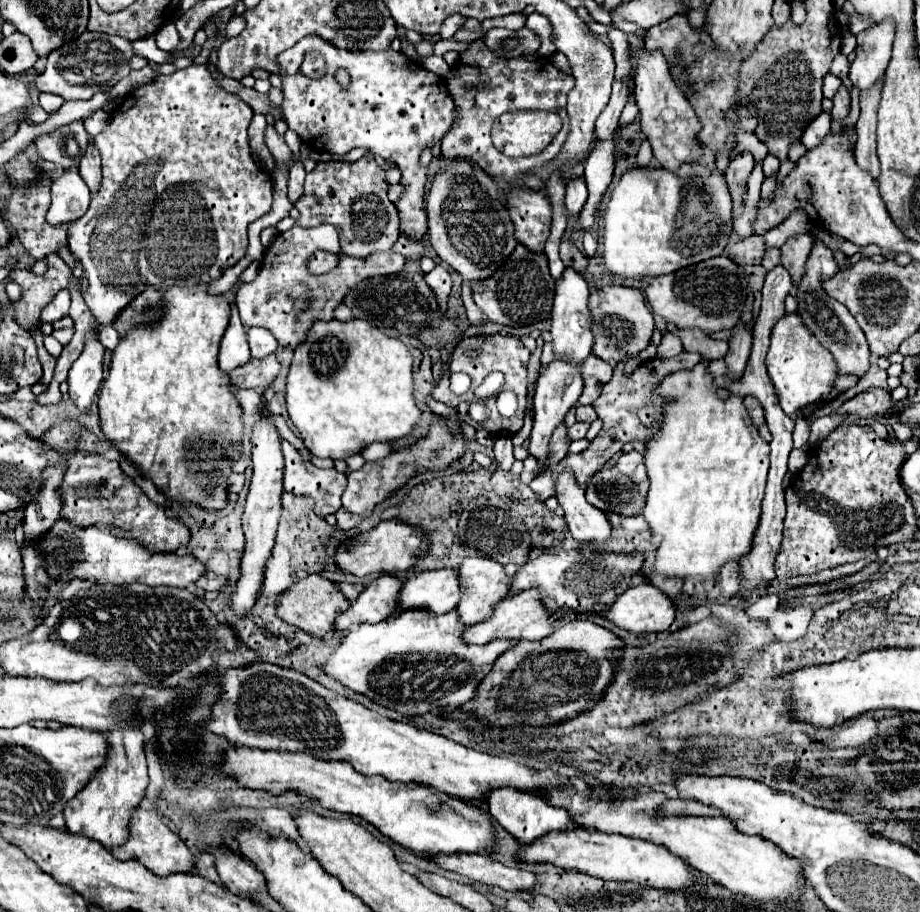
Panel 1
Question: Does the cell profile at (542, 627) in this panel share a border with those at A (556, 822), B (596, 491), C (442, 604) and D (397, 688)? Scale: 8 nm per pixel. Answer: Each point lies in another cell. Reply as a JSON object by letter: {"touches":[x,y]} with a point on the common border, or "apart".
{"A":"apart","B":"apart","C":"apart","D":{"touches":[487,641]}}

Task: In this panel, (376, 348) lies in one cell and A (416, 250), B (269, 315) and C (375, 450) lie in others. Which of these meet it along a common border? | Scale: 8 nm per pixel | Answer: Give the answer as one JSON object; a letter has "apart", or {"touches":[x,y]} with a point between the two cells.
{"A":"apart","B":{"touches":[310,328]},"C":{"touches":[372,442]}}

